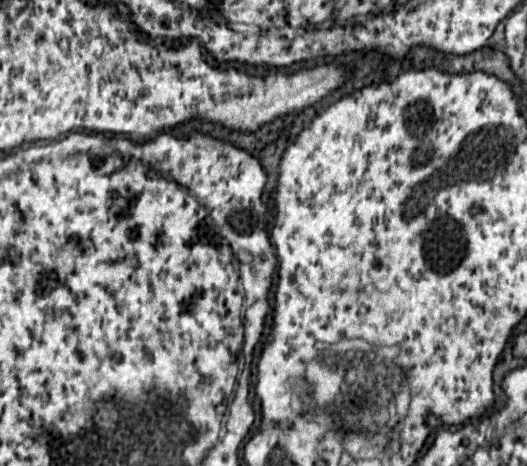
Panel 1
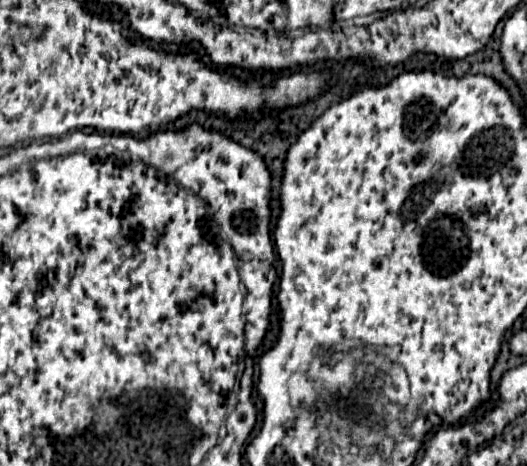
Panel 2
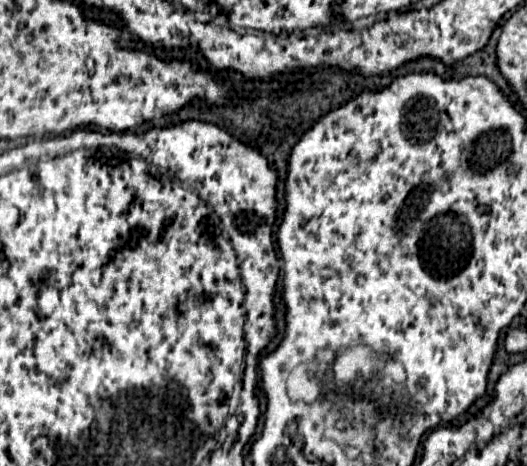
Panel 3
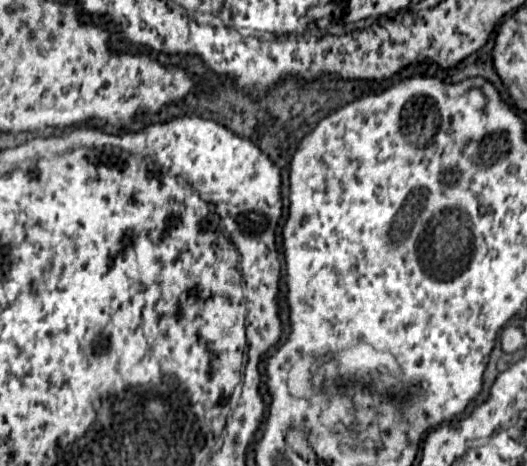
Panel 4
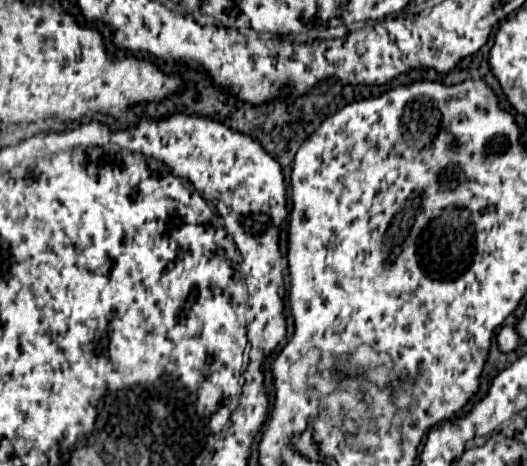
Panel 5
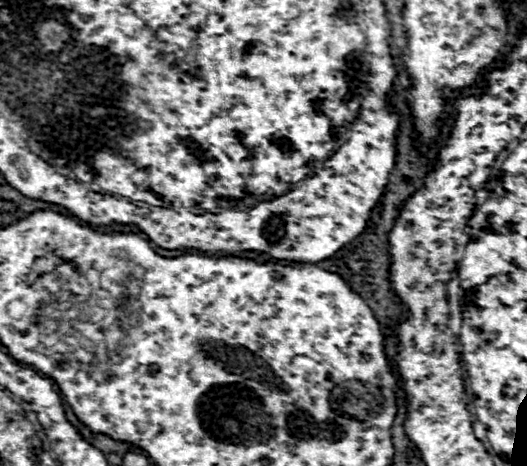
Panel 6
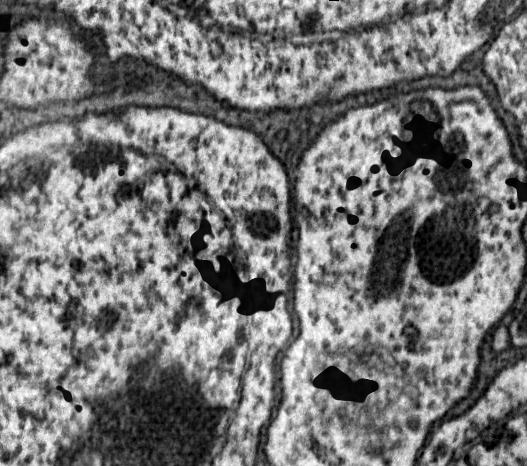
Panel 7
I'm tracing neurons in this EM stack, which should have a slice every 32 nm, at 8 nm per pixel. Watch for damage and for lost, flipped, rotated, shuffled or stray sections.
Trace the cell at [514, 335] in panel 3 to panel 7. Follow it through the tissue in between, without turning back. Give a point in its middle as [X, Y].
[500, 341]

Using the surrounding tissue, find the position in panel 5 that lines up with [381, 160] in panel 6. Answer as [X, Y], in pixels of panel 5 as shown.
[179, 123]

